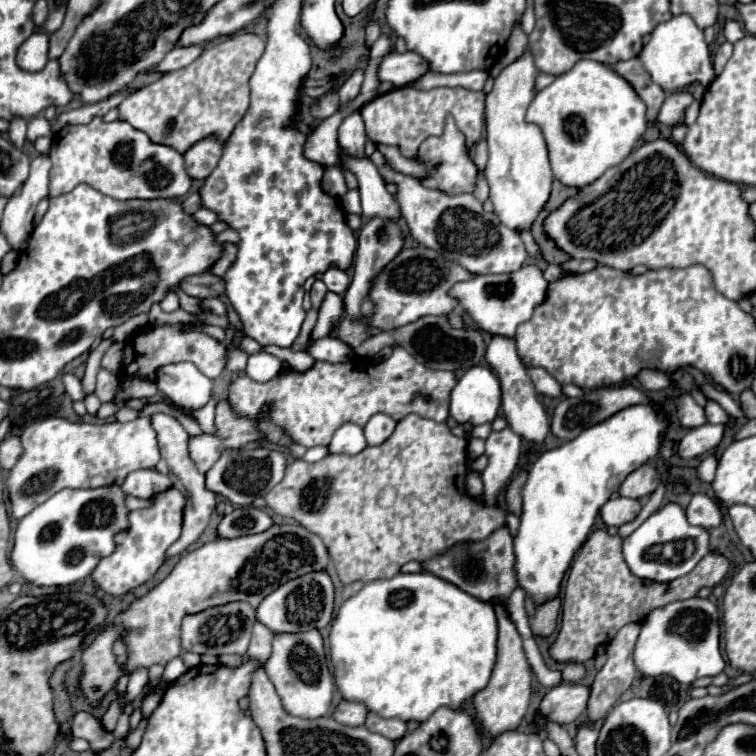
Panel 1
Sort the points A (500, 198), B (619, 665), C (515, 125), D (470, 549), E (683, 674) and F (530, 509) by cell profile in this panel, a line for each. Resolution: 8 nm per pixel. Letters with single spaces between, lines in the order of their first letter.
A C
B
D
E
F

